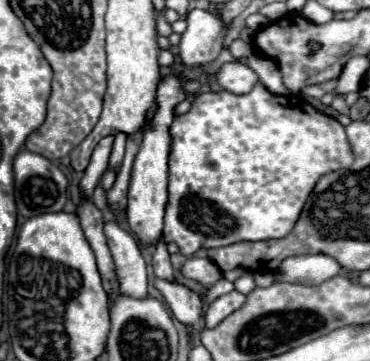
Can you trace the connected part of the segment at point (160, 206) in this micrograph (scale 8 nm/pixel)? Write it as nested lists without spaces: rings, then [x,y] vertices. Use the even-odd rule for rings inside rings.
[[[166,77],[158,85],[156,103],[158,113],[150,125],[150,129],[144,133],[144,139],[140,143],[140,151],[134,159],[132,177],[128,185],[128,207],[126,207],[126,219],[132,229],[132,233],[138,237],[142,245],[156,245],[162,239],[162,219],[164,219],[164,207],[168,201],[168,153],[170,153],[170,135],[168,127],[174,117],[174,105],[178,105],[184,99],[182,91],[182,79],[180,77]]]

